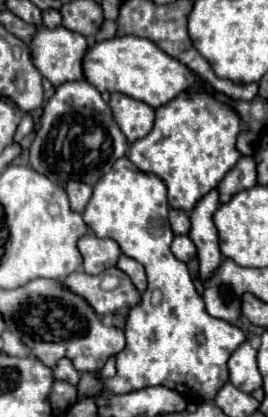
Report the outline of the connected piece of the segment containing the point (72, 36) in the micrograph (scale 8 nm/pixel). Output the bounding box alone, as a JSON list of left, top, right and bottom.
[29,26,89,86]

